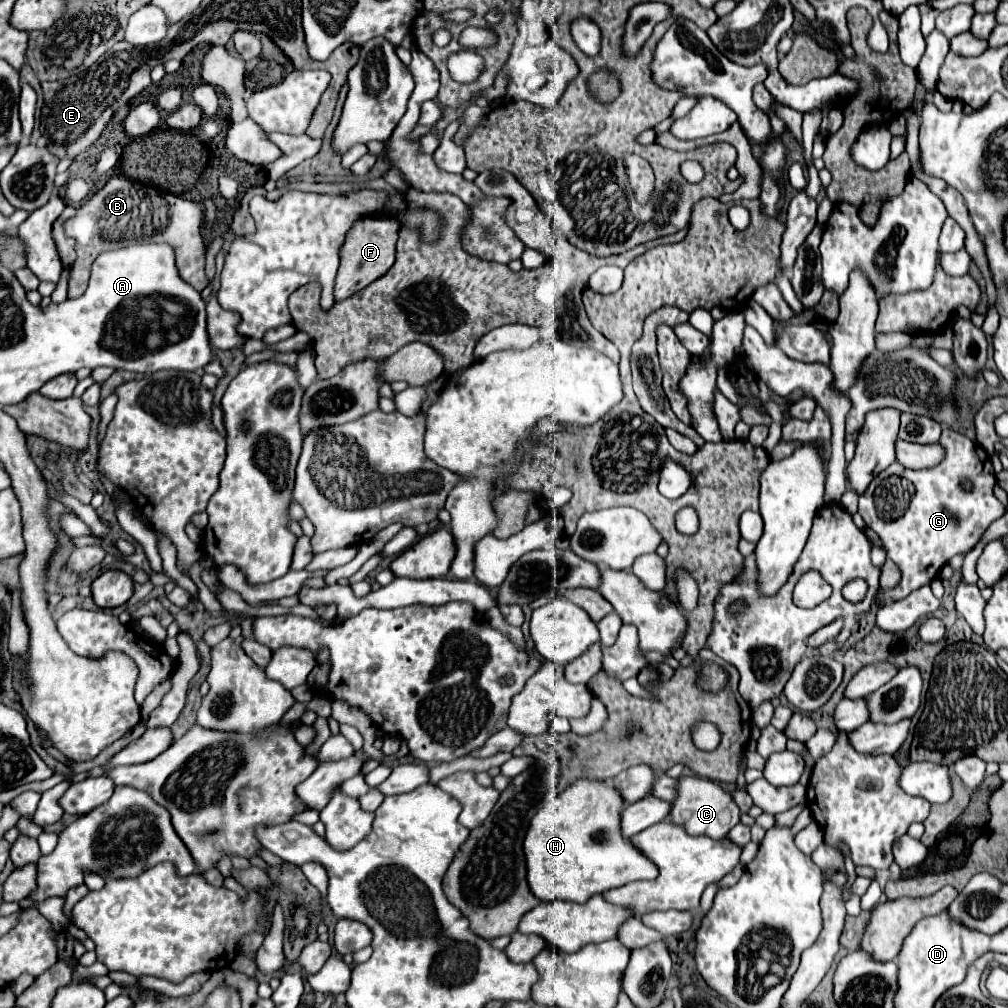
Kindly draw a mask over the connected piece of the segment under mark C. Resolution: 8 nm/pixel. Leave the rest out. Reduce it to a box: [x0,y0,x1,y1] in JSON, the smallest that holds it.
[670,777,740,839]

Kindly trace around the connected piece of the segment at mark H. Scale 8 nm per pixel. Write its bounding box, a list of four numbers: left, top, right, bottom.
[524,779,658,903]

